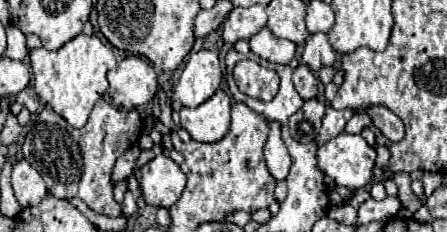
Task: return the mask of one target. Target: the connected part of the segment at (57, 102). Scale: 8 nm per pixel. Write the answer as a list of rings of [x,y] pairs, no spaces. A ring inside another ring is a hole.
[[[76,35],[56,51],[44,47],[30,51],[30,63],[34,73],[34,91],[42,103],[50,105],[58,115],[62,115],[72,127],[84,127],[88,115],[98,99],[108,89],[106,73],[116,69],[116,55],[112,47],[104,45],[94,35]]]

